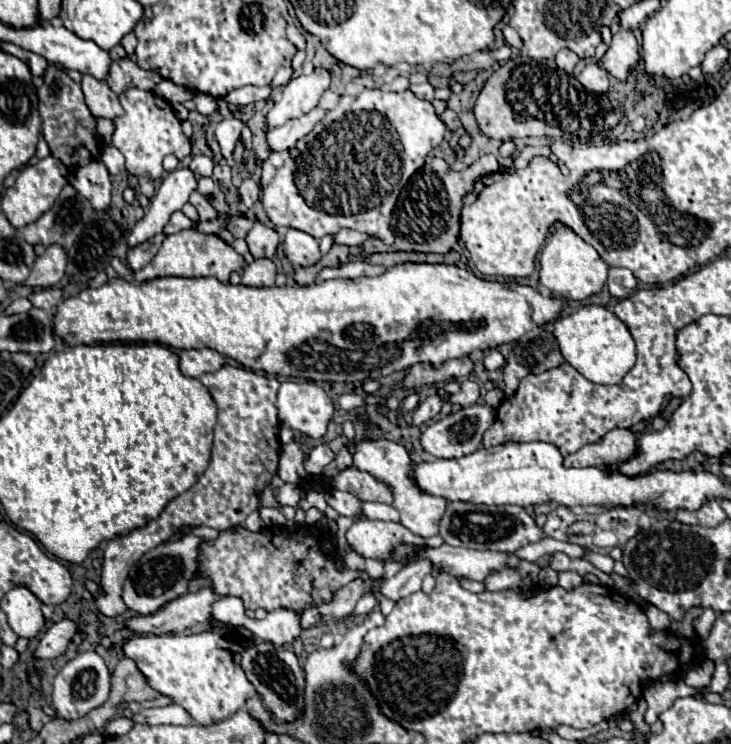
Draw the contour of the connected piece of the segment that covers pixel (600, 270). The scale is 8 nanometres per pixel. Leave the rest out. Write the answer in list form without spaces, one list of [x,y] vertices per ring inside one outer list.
[[[560,227],[550,235],[540,257],[540,283],[544,287],[548,287],[552,293],[564,299],[584,301],[602,291],[606,277],[608,277],[608,265],[604,263],[604,259],[592,245],[584,243],[572,229]]]

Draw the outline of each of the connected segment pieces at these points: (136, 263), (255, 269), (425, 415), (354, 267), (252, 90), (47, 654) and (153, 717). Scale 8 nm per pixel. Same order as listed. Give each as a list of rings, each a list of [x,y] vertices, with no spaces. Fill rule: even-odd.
[[[158,233],[158,235],[154,235],[154,239],[138,245],[136,249],[130,249],[128,251],[128,265],[130,265],[130,269],[132,271],[138,271],[144,265],[148,265],[152,261],[152,257],[156,255],[156,251],[160,249],[164,239],[166,239],[166,235],[164,233]]]
[[[252,259],[242,273],[242,285],[272,287],[276,279],[276,265],[272,259]]]
[[[430,395],[426,397],[418,407],[416,411],[412,413],[412,425],[424,425],[428,423],[430,419],[434,419],[438,413],[440,413],[440,407],[442,407],[442,399],[438,395]],[[440,403],[440,405],[438,405]]]
[[[358,261],[358,263],[346,263],[346,265],[340,265],[340,267],[328,267],[328,269],[322,269],[318,273],[318,281],[326,281],[326,279],[336,279],[336,277],[342,277],[342,279],[354,279],[354,277],[376,277],[376,275],[382,275],[386,271],[386,267],[382,265],[370,265],[370,263],[364,263],[364,261]]]
[[[266,85],[266,87],[242,87],[242,89],[236,89],[226,95],[226,99],[230,101],[230,104],[238,105],[250,105],[250,103],[256,103],[256,101],[264,101],[268,99],[272,93],[272,87]]]
[[[62,619],[58,623],[52,623],[48,627],[48,631],[44,633],[44,637],[38,643],[38,649],[34,651],[36,657],[42,659],[56,659],[58,655],[62,655],[70,643],[70,639],[78,633],[78,625],[70,619]]]
[[[166,705],[156,709],[144,709],[140,715],[132,717],[134,723],[146,723],[146,725],[192,725],[190,713],[184,707],[178,705]]]

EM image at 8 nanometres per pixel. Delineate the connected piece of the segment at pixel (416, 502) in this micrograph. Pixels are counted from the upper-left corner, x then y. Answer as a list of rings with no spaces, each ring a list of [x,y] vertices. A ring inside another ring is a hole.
[[[382,437],[370,441],[370,439],[360,439],[354,443],[354,465],[362,471],[368,471],[376,479],[388,483],[394,491],[394,507],[400,513],[400,523],[408,527],[412,533],[422,535],[422,537],[432,537],[438,535],[438,523],[442,521],[442,515],[446,513],[446,499],[442,497],[432,497],[424,495],[420,489],[414,487],[414,481],[410,479],[410,469],[412,461],[408,451],[394,441],[386,441]]]

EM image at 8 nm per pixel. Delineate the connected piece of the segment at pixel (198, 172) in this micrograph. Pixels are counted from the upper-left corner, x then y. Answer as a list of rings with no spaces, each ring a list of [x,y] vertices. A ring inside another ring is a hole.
[[[198,155],[198,157],[192,157],[188,169],[196,175],[196,179],[200,177],[212,177],[212,167],[214,163],[210,161],[210,157],[204,157],[204,155]]]

